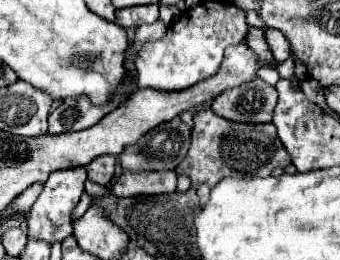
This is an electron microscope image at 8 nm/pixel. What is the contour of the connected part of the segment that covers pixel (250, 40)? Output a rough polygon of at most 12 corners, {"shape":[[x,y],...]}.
{"shape":[[250,27],[246,43],[270,67],[272,53],[266,45],[264,31]]}

